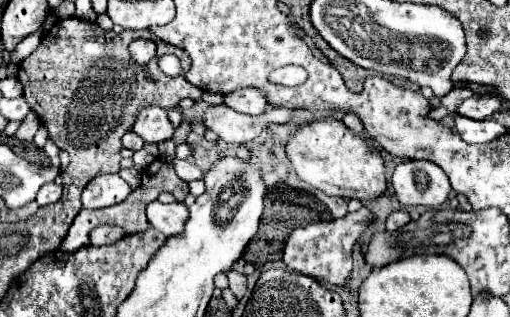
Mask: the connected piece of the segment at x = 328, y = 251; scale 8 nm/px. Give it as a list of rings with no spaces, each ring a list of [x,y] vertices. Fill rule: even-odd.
[[[360,207],[358,211],[348,213],[342,219],[332,219],[328,223],[316,221],[316,223],[310,223],[308,227],[294,229],[286,241],[282,261],[292,271],[298,271],[316,279],[324,279],[326,283],[332,283],[332,285],[344,285],[352,271],[352,247],[358,241],[358,237],[364,233],[368,223],[370,223],[370,213],[366,207]]]

